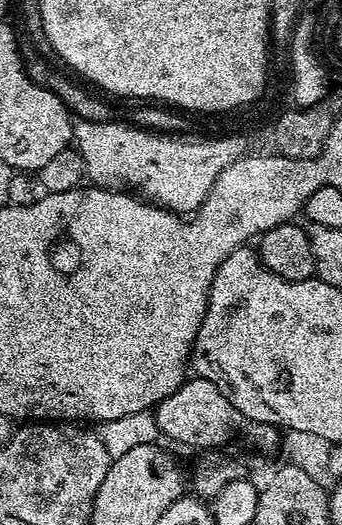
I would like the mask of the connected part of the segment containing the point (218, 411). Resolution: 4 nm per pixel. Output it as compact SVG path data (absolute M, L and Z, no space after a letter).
M199 377L185 378L184 384L174 393L170 393L170 397L166 397L154 408L156 424L163 438L173 439L176 443L181 443L184 447L208 447L204 449L212 449L215 443L224 443L228 439L228 435L232 435L235 431L240 431L246 426L244 414L238 409L234 409L234 405L226 396L218 389L218 385L214 385L210 381Z

